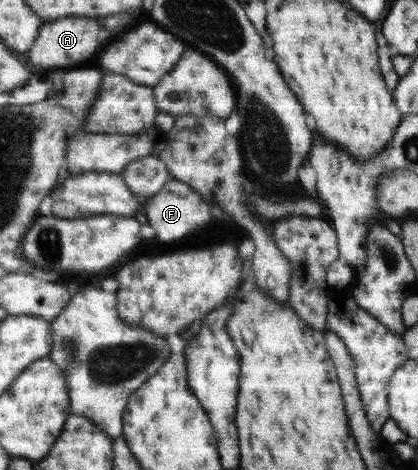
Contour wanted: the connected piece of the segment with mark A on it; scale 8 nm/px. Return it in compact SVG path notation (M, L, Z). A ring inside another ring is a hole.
M66 16L53 21L42 23L36 41L28 49L23 59L34 70L49 72L54 69L69 69L76 62L89 59L97 54L104 46L104 34L102 33L102 19L78 18L78 16Z

